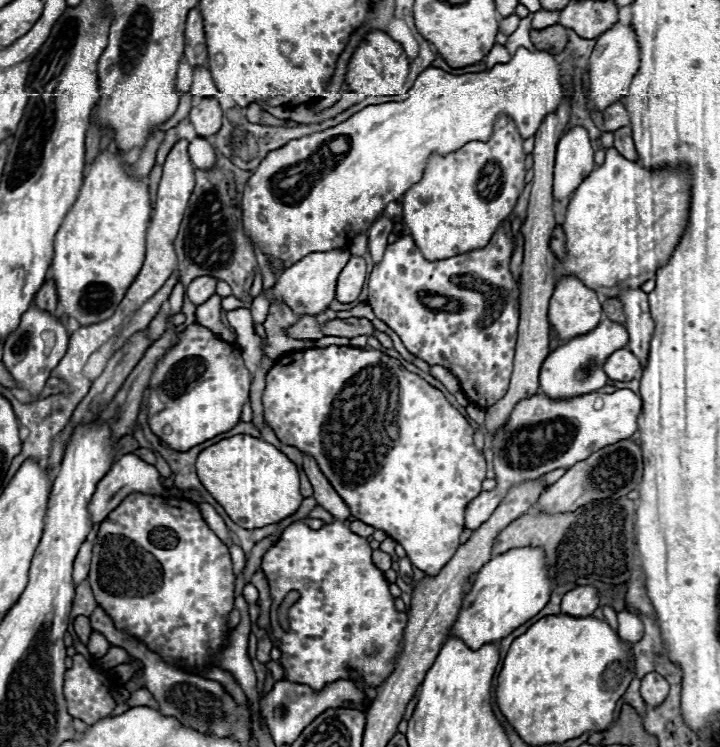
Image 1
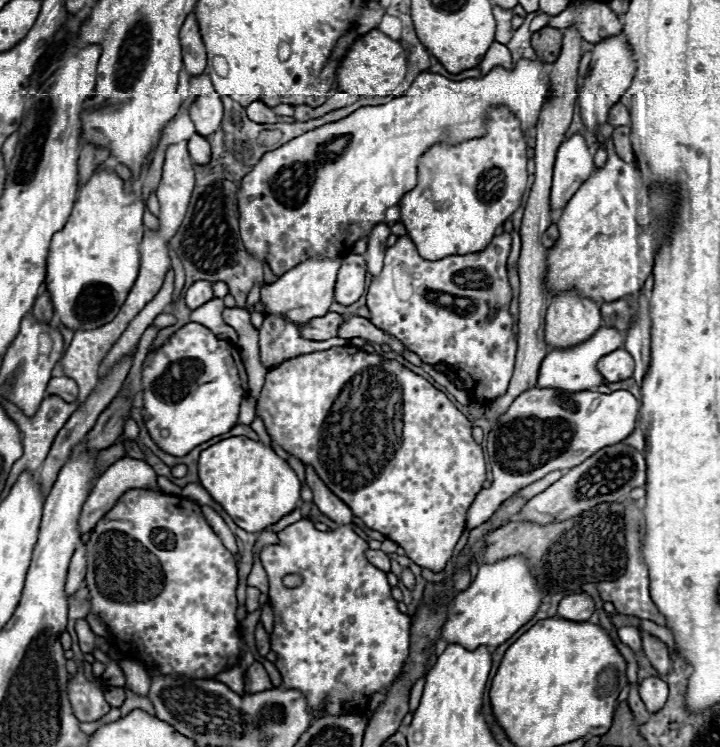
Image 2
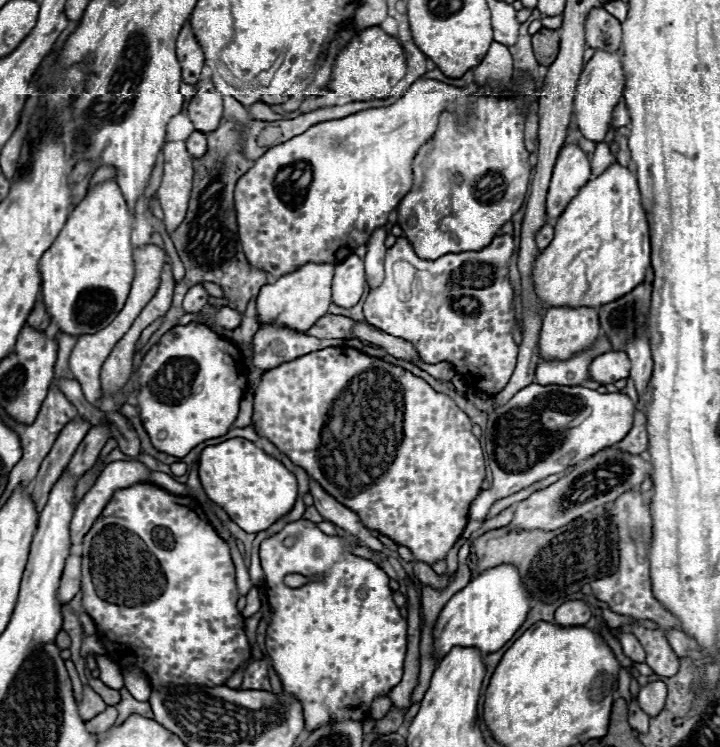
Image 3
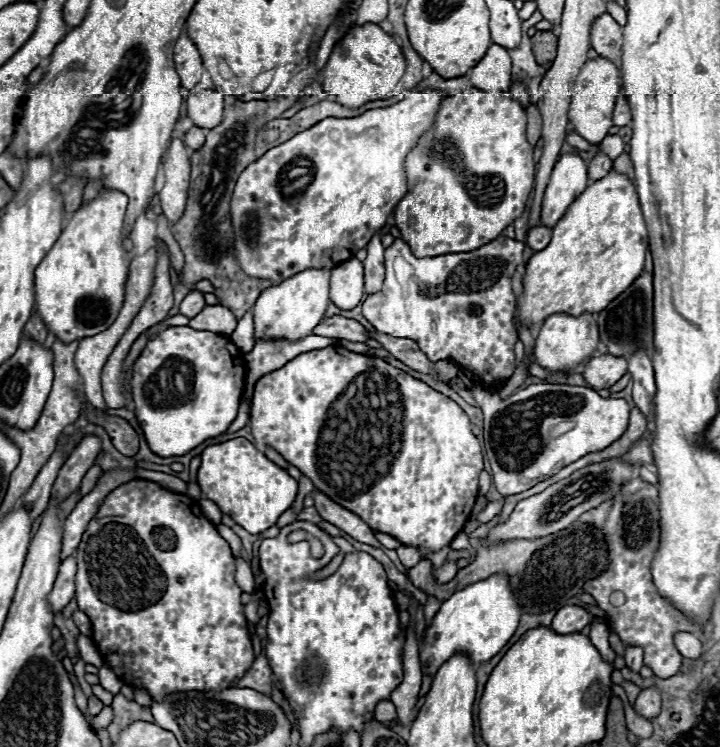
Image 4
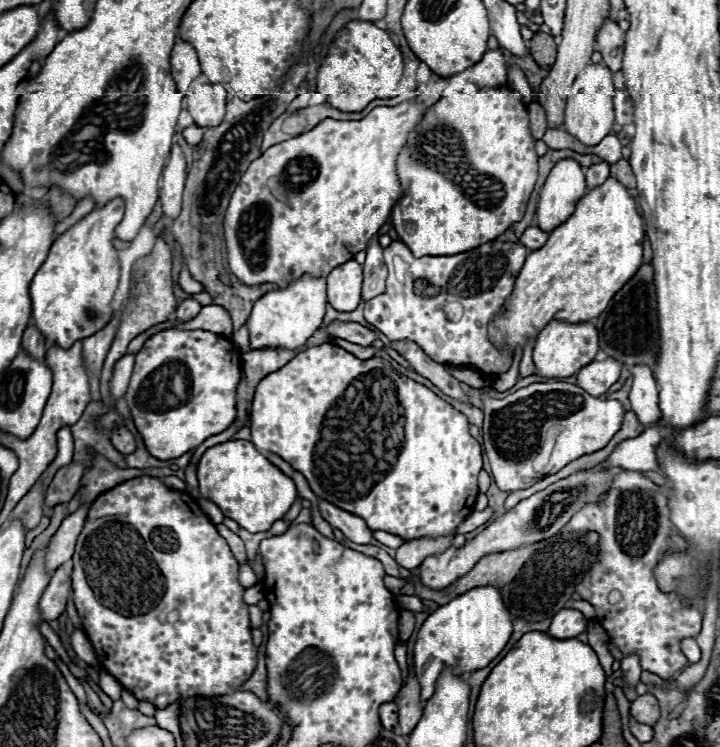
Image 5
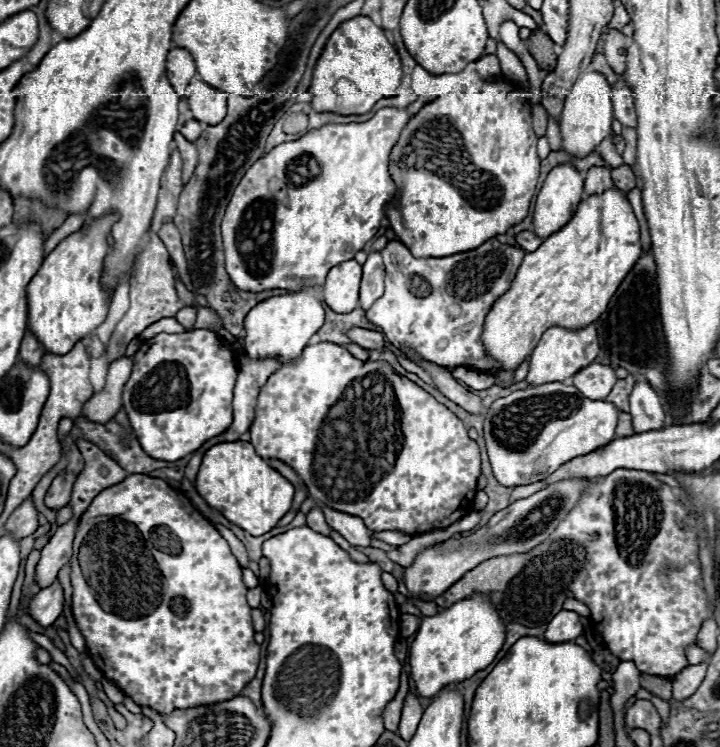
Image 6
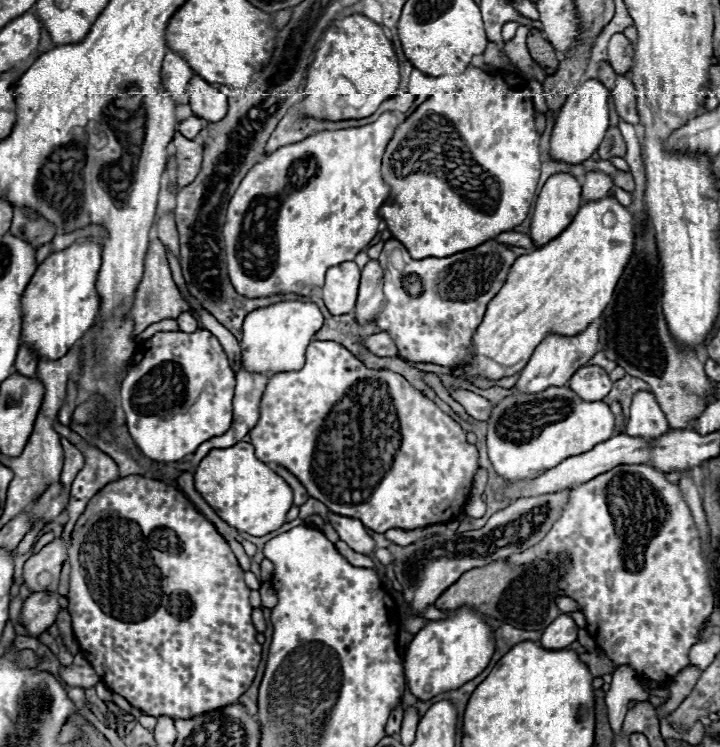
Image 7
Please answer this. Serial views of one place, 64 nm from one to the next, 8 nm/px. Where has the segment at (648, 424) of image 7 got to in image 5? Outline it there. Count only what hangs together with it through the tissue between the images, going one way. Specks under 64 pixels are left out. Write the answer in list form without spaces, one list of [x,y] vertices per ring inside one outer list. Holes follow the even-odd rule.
[[[634,364],[628,368],[632,372],[634,384],[630,390],[630,404],[636,412],[638,420],[648,426],[656,424],[660,420],[660,408],[658,408],[658,386],[652,376],[652,370],[646,364]]]

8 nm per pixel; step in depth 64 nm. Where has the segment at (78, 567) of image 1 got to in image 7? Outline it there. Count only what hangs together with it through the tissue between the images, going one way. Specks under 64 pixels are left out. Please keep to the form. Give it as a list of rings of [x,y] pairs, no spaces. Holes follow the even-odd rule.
[[[34,592],[22,606],[22,618],[24,618],[24,628],[30,634],[42,634],[44,630],[48,630],[54,620],[56,614],[60,612],[60,604],[58,604],[60,594],[58,592]]]

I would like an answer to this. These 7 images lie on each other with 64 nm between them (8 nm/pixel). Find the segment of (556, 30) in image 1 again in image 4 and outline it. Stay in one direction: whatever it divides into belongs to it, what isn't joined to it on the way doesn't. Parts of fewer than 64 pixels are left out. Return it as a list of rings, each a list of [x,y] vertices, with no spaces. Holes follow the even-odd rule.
[[[536,32],[532,36],[532,50],[540,66],[550,68],[550,64],[556,58],[556,42],[558,42],[558,36],[554,32]]]

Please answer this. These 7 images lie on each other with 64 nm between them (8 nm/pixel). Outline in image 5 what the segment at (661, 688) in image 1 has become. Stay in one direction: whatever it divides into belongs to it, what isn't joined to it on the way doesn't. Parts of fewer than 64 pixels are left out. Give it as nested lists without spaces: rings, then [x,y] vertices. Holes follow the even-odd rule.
[[[642,694],[638,696],[632,706],[630,706],[630,714],[638,720],[638,722],[644,722],[644,724],[656,724],[656,720],[660,718],[660,706],[658,706],[658,700],[654,698],[654,694]]]

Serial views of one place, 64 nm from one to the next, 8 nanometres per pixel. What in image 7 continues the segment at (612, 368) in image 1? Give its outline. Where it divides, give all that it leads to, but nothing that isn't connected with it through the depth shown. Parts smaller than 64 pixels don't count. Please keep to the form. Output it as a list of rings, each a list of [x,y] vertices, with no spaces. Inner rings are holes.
[[[582,366],[572,378],[570,378],[570,388],[576,390],[576,394],[580,398],[584,398],[586,402],[596,402],[602,400],[610,388],[612,388],[612,380],[608,376],[608,372],[600,366]]]

